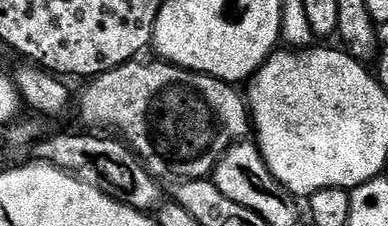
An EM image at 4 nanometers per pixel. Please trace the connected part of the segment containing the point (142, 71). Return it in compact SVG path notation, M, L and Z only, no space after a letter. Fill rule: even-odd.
M137 59L111 69L101 77L91 78L80 97L80 117L86 124L93 125L88 126L93 130L115 131L119 134L153 174L169 173L172 179L207 178L224 152L249 136L250 110L245 98L241 90L240 93L236 90L239 88L235 84L169 65L163 59L155 60L143 65L143 60Z

